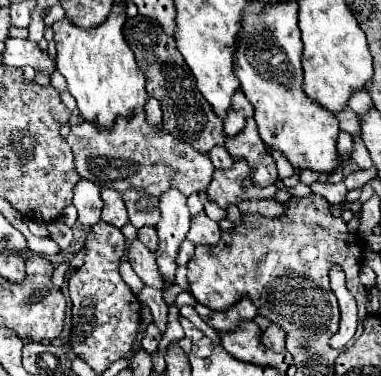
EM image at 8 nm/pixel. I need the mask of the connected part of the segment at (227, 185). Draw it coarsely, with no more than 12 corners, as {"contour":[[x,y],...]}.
{"contour":[[236,160],[216,170],[208,198],[226,208],[242,198],[270,198],[274,190],[250,182],[250,166]]}

